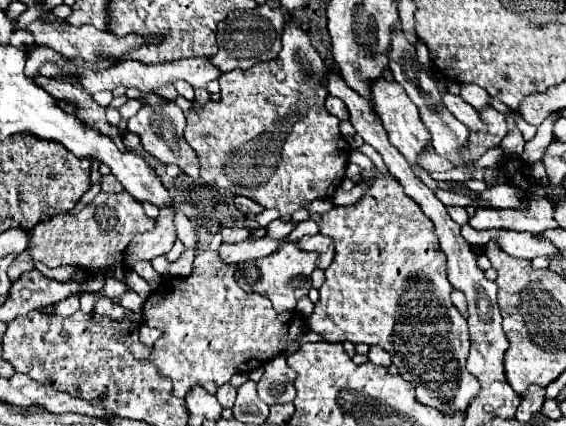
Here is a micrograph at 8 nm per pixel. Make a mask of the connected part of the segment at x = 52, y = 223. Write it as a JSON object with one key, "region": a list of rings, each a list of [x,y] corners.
{"region":[[[99,192],[81,212],[59,214],[39,222],[29,234],[29,250],[35,262],[43,262],[49,268],[71,264],[95,274],[103,272],[109,254],[123,252],[135,234],[153,230],[153,226],[155,220],[145,216],[141,202],[137,202],[129,192]]]}

